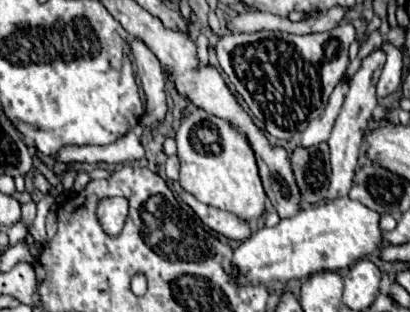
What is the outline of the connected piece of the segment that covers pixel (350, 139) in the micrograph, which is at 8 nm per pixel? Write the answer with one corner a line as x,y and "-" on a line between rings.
375,48
363,62
361,62
361,68
359,72
353,76
353,82
349,86
349,94
343,102
343,108
341,108
341,114
333,126
333,132
327,140
329,148
331,148
331,168
333,168
333,174
331,174
331,184
329,184
329,190
327,190
327,200
335,200
335,198
341,198
341,196
347,196
349,190
351,190
351,182
353,182
353,170
357,166
357,156
361,152
361,146
363,146
363,136
365,136
365,130
369,126
369,118
373,118
373,110
377,106
377,98
375,98
375,84
377,84
377,78
381,74
381,66
385,64
385,54

